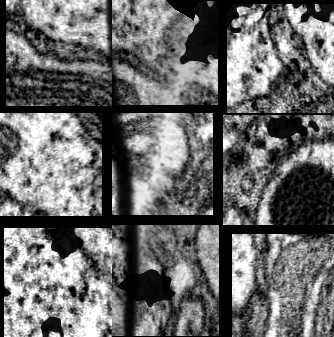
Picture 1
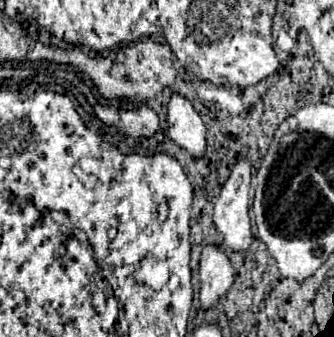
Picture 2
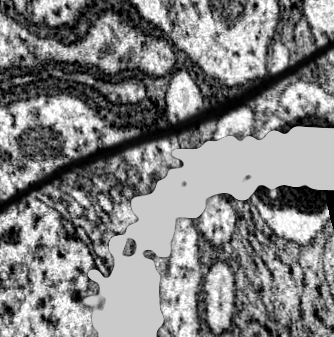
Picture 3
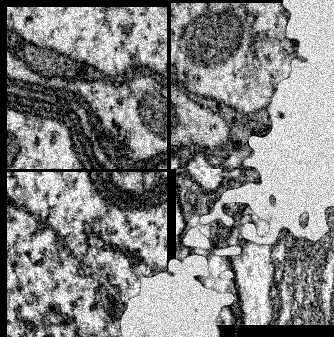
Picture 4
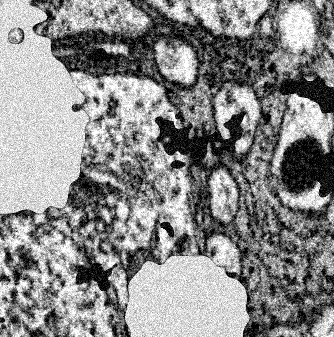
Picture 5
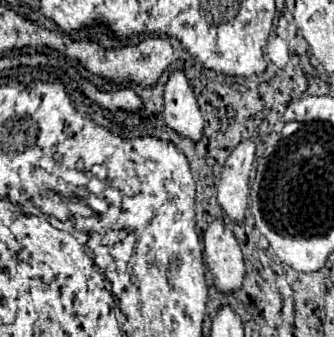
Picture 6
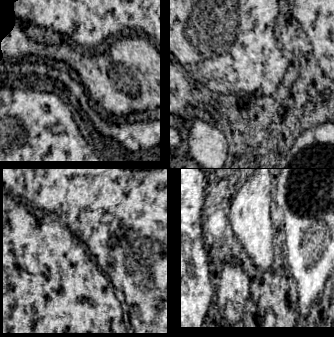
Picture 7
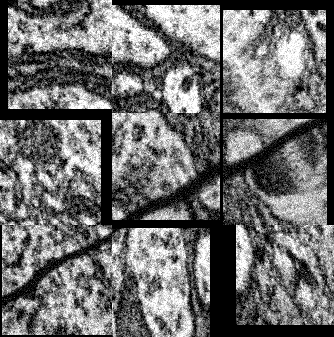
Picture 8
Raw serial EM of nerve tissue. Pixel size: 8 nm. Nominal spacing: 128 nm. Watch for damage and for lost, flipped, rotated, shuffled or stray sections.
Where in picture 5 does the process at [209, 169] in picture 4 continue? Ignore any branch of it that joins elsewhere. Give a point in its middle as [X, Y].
[177, 64]

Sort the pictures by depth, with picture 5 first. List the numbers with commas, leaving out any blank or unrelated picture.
5, 8, 3, 6, 2, 7, 1, 4

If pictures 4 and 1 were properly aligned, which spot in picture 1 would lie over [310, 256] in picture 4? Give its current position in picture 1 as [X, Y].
[297, 276]

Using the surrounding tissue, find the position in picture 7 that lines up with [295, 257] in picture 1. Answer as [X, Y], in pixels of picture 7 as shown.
[309, 237]

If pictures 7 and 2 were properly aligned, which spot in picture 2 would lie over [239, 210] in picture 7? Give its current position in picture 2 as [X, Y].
[220, 227]

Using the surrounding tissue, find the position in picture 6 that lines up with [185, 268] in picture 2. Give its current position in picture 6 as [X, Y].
[192, 268]

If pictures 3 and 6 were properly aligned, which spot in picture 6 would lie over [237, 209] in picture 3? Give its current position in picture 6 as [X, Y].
[243, 222]

